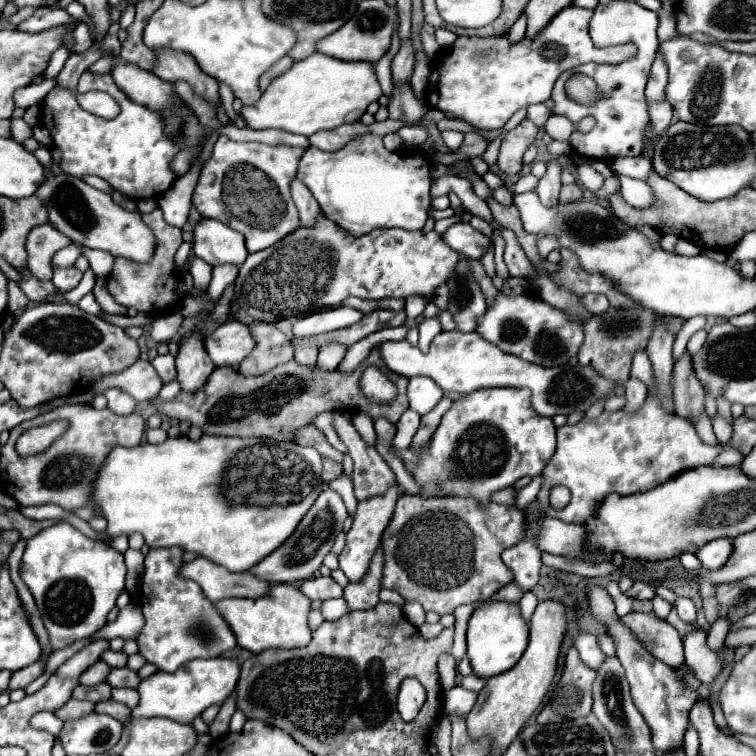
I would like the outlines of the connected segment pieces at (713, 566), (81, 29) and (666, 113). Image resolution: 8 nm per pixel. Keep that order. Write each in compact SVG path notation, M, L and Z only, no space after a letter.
M718 538L712 540L710 544L706 544L704 548L700 548L700 552L696 552L698 560L708 568L708 570L718 570L722 568L728 558L732 554L732 538Z
M78 22L76 28L74 28L74 50L73 53L82 53L88 50L93 44L93 40L90 36L90 30L84 22Z
M668 100L648 102L648 114L650 114L652 124L656 126L656 136L660 136L660 132L666 128L666 124L670 124L670 104L668 104Z

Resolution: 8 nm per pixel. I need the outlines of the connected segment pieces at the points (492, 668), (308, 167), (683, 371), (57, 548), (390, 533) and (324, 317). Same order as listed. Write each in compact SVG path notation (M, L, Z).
M484 602L478 606L468 620L468 658L474 674L482 678L496 676L512 668L528 646L528 622L520 614L520 606L512 602Z
M358 134L344 148L324 152L308 148L298 166L298 178L310 188L322 212L340 228L354 236L364 236L376 228L422 230L428 218L432 162L420 150L410 154L390 152L378 134Z
M686 352L676 364L674 364L674 406L676 414L684 420L694 422L694 418L704 410L704 388L700 382L692 376L692 362L690 354Z
M58 522L28 540L20 562L20 578L36 600L50 648L60 650L82 638L90 638L106 624L108 612L124 590L126 566L124 556L106 542L84 536L68 522Z
M402 494L396 502L394 516L384 530L384 570L382 588L396 590L404 600L420 602L426 612L452 614L460 604L484 602L513 580L511 571L500 558L502 550L524 538L524 514L514 506L488 504L478 506L468 498L422 498Z
M348 306L322 310L312 316L300 318L294 324L294 336L316 336L316 334L348 328L348 324L356 324L356 320L360 320L360 316L362 316L362 312L348 308Z

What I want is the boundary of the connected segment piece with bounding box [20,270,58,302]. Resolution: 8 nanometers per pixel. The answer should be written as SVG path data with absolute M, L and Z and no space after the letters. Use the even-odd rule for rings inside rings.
M28 270L22 272L22 282L20 282L22 292L32 300L32 302L46 302L48 298L54 298L58 290L54 288L52 282L38 282L36 278L30 276Z

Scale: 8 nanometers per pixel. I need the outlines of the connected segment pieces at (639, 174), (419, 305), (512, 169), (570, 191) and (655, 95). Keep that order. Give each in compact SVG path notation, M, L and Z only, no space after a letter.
M626 156L626 158L614 158L609 163L609 167L613 173L630 176L630 178L638 178L638 180L648 180L650 170L652 170L652 162L648 156Z
M412 296L412 300L406 300L406 316L408 320L414 320L416 316L420 316L424 312L428 300L420 300L420 296Z
M526 118L522 124L518 124L514 130L510 130L500 146L500 154L498 154L498 170L506 176L514 176L520 174L522 170L522 154L526 152L526 148L534 142L538 134L538 128Z
M566 184L562 186L562 192L560 192L560 202L572 202L572 200L580 200L582 198L582 188L580 184Z
M658 50L658 56L650 68L650 78L648 78L648 86L646 86L646 100L662 100L666 82L668 82L668 66L666 66L662 50Z

